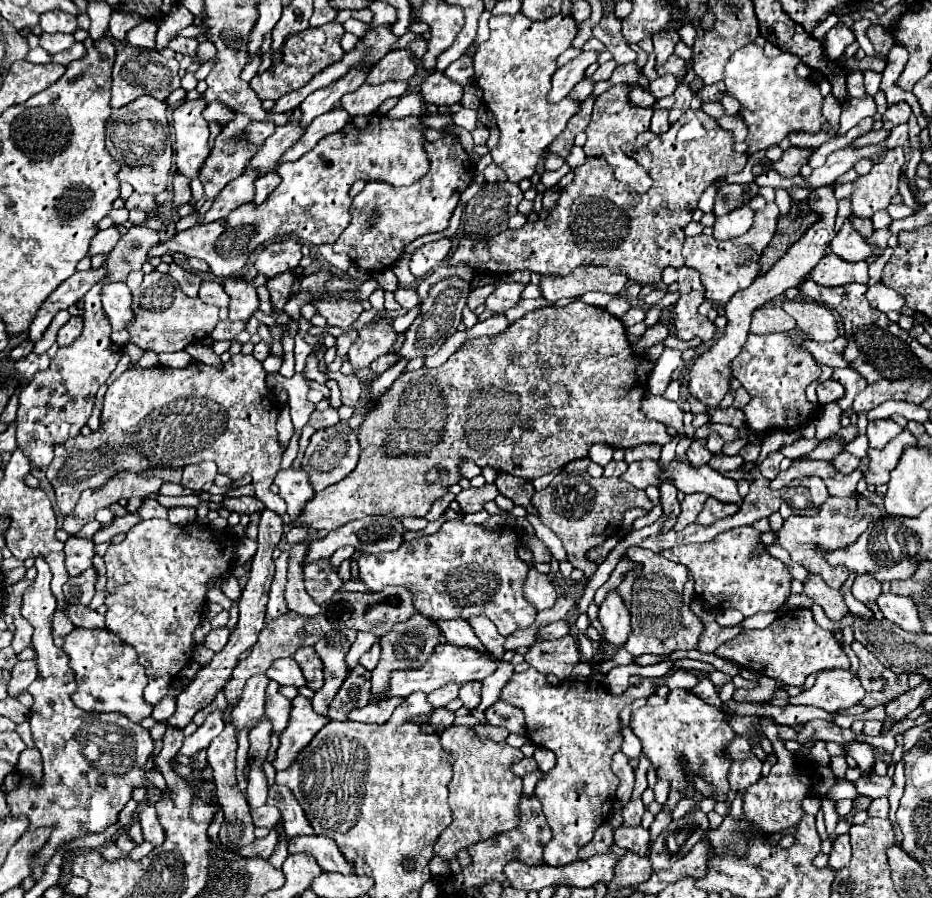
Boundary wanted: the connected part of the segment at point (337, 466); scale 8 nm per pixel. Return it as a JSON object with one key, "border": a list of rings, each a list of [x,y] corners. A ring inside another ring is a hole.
{"border":[[[339,421],[333,427],[317,431],[311,437],[309,447],[305,451],[305,457],[303,457],[303,469],[309,475],[313,489],[315,491],[323,491],[325,487],[329,487],[329,485],[341,481],[341,479],[345,479],[357,467],[359,453],[361,453],[361,447],[359,447],[357,431],[351,429],[345,421]]]}

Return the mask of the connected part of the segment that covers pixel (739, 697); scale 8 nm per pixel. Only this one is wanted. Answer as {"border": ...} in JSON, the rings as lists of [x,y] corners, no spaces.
{"border":[[[761,677],[757,681],[757,687],[755,689],[735,689],[733,693],[733,699],[735,701],[745,701],[745,703],[767,703],[773,699],[775,691],[779,689],[777,681],[769,679],[769,677]]]}

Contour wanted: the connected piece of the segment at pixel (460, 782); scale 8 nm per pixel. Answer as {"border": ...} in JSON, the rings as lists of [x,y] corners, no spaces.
{"border":[[[451,725],[445,729],[441,733],[441,745],[455,757],[453,779],[447,785],[453,823],[437,839],[435,853],[449,861],[459,849],[467,849],[479,841],[503,835],[517,825],[517,803],[521,799],[523,787],[521,777],[511,773],[511,765],[521,761],[525,755],[505,741],[497,743],[477,737],[475,729],[467,725]]]}

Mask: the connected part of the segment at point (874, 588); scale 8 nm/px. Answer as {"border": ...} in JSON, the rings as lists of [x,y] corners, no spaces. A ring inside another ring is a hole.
{"border":[[[869,573],[859,575],[859,577],[855,579],[855,583],[853,583],[853,595],[855,595],[855,599],[861,601],[861,603],[865,603],[865,601],[875,601],[877,595],[881,595],[881,583],[879,583],[873,575],[869,575]]]}

